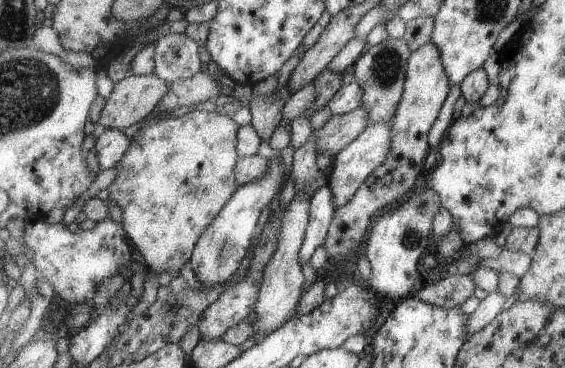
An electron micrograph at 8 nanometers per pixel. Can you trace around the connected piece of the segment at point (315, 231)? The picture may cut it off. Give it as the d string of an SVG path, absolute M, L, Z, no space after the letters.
M328 185L316 192L310 204L310 222L304 244L300 249L301 265L308 263L310 258L314 256L314 252L325 244L337 209L334 206L334 194L332 194L332 190L328 188Z

